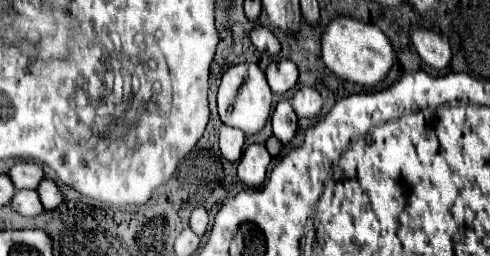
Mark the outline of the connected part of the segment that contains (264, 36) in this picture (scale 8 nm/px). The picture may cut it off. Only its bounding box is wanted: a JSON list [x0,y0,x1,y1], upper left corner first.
[252,26,280,58]

